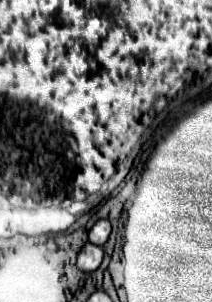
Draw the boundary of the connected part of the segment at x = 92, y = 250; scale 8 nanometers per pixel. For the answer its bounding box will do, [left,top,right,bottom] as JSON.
[78,243,104,271]

